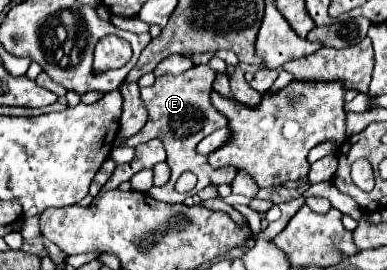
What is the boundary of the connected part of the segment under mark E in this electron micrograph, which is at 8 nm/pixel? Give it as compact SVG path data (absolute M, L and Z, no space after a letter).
M194 65L182 75L162 75L156 77L156 83L152 87L142 87L142 99L148 109L148 123L142 129L142 133L136 133L135 136L127 139L125 145L136 147L141 143L150 141L150 139L160 139L164 143L166 155L168 155L168 165L172 167L172 177L170 177L170 203L184 203L184 195L174 191L176 179L184 171L192 171L198 177L198 185L194 187L192 193L198 193L206 185L230 184L234 179L237 170L234 167L220 167L214 169L208 163L206 155L196 153L196 145L210 135L212 131L228 125L228 119L214 109L210 103L210 85L216 79L216 71L210 65Z

